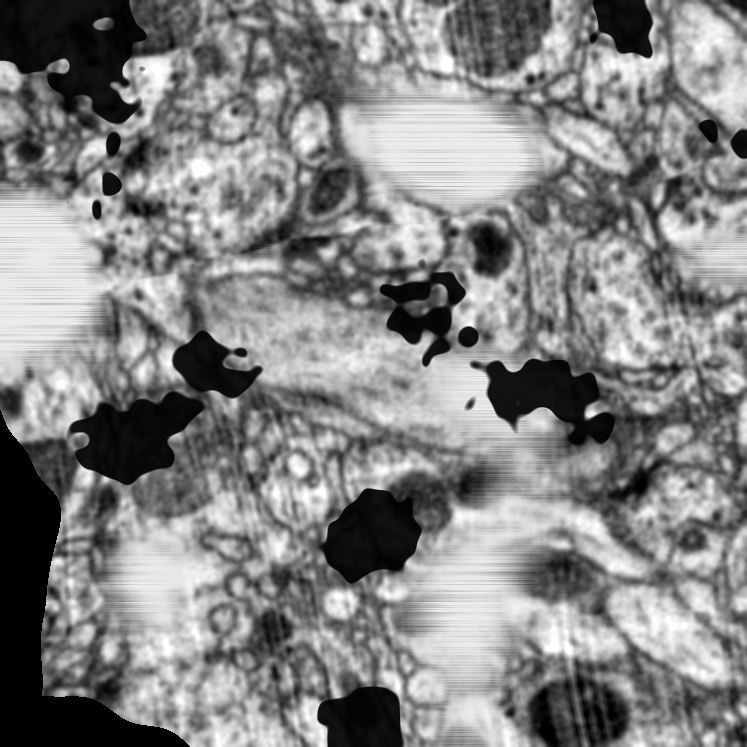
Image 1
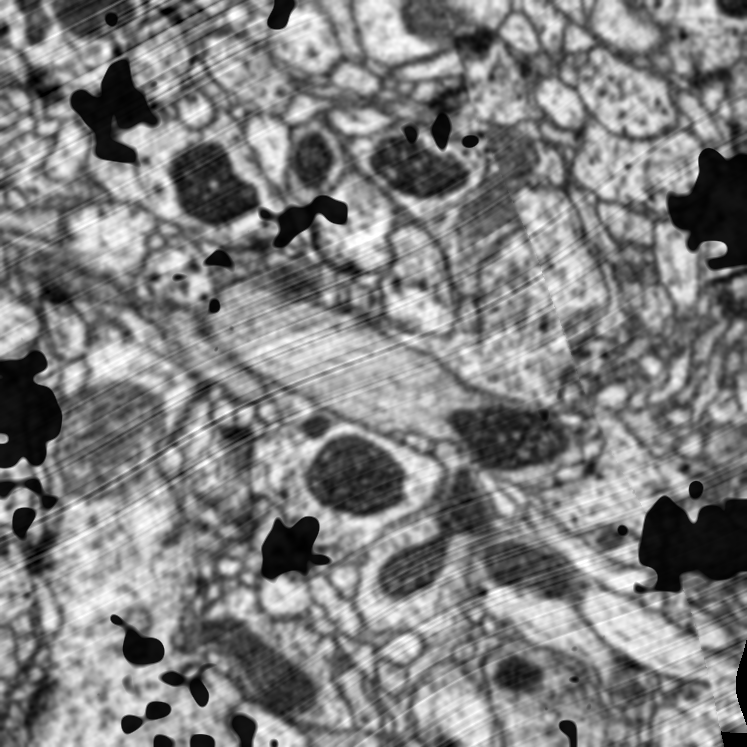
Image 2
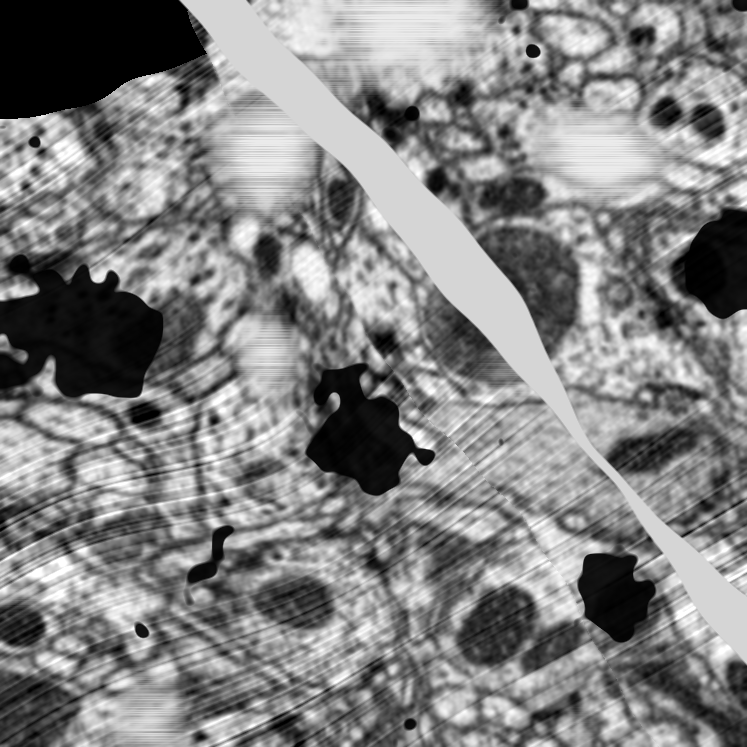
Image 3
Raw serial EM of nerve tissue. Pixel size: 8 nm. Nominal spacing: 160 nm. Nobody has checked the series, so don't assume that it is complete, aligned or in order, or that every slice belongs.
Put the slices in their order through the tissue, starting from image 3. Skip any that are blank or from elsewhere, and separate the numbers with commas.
3, 2, 1

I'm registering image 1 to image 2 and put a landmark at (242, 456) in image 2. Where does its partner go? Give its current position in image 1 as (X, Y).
(310, 466)

